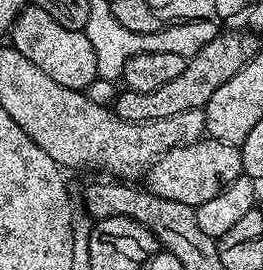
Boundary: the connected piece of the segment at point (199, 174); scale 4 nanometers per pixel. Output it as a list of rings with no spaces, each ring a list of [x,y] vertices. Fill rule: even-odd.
[[[200,138],[194,144],[180,144],[162,156],[147,173],[145,188],[146,191],[161,198],[169,198],[173,202],[185,202],[185,206],[196,209],[201,202],[209,202],[209,198],[221,194],[221,190],[225,190],[229,182],[233,182],[241,175],[243,175],[243,163],[236,145]]]

